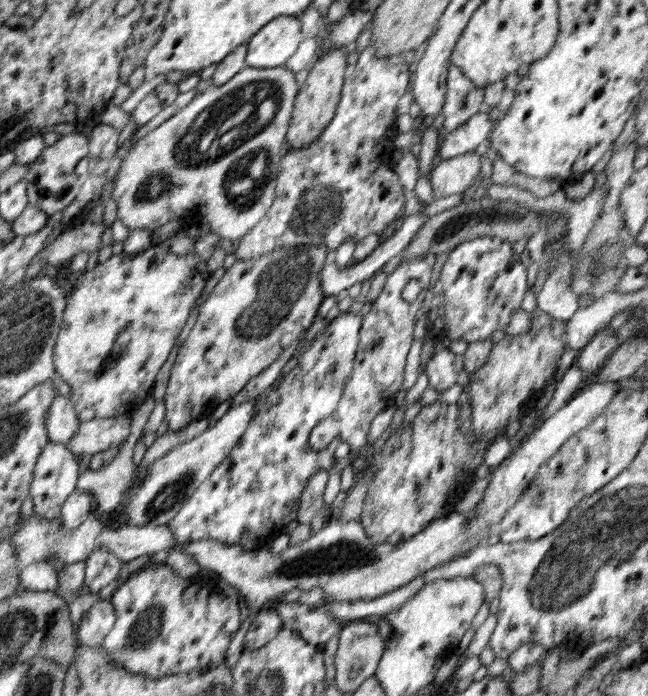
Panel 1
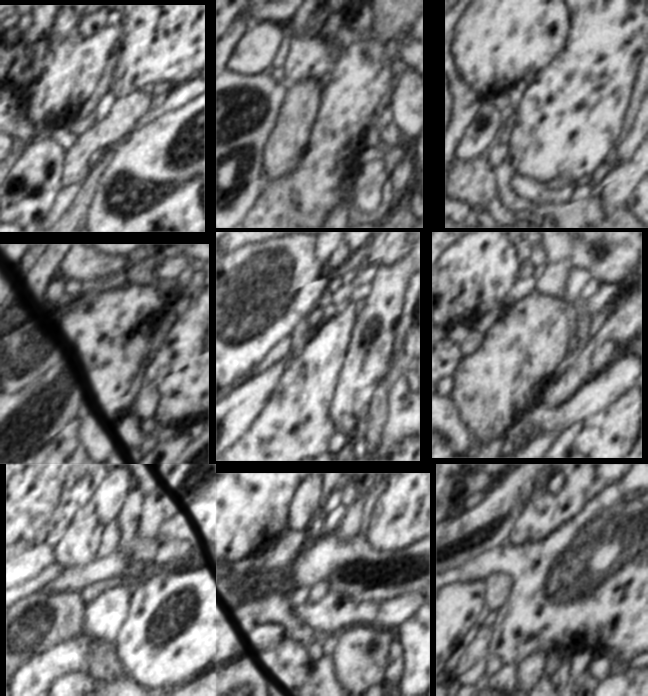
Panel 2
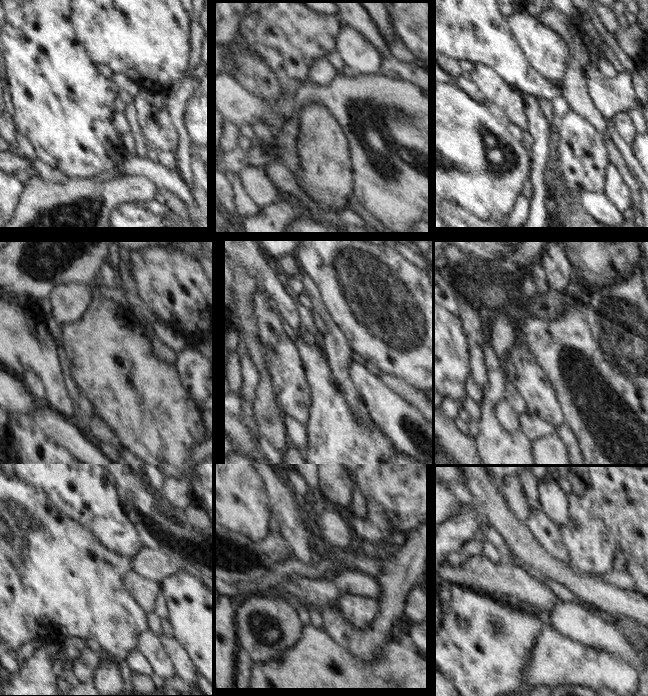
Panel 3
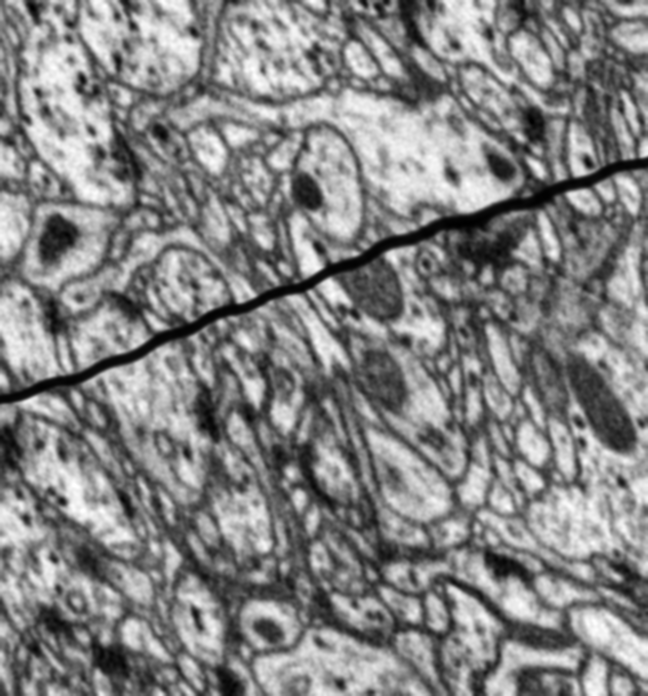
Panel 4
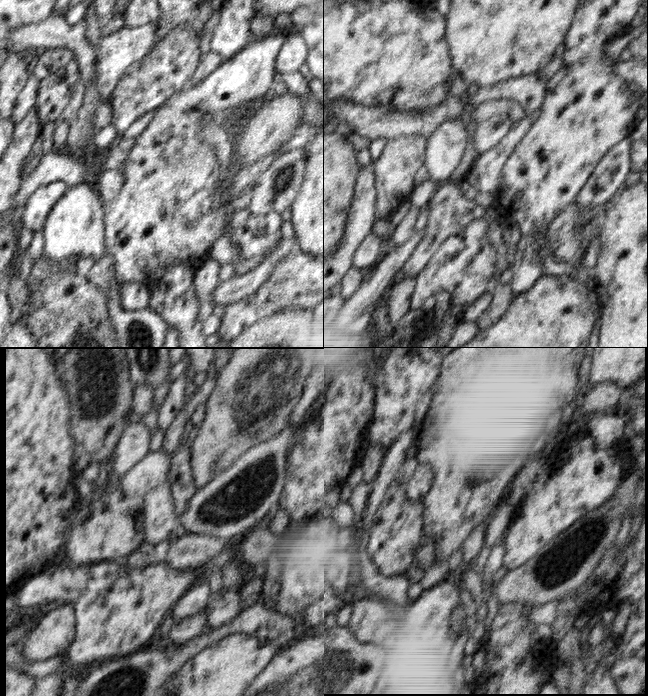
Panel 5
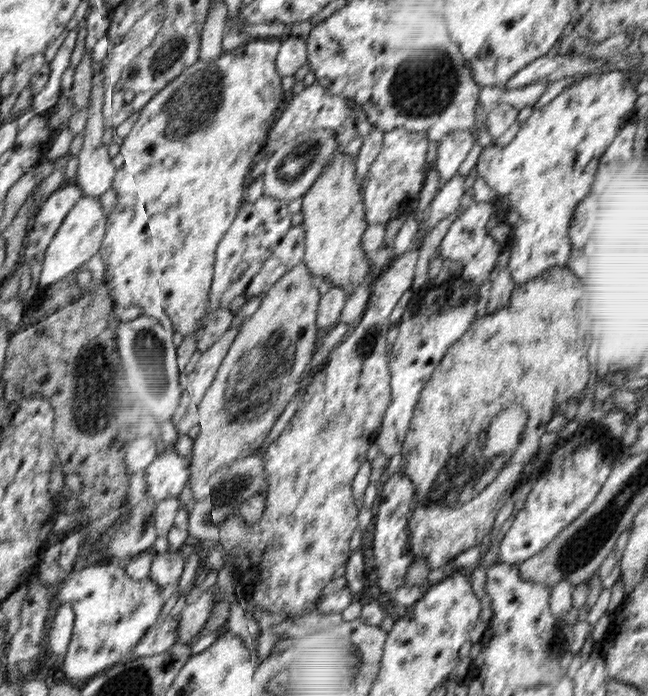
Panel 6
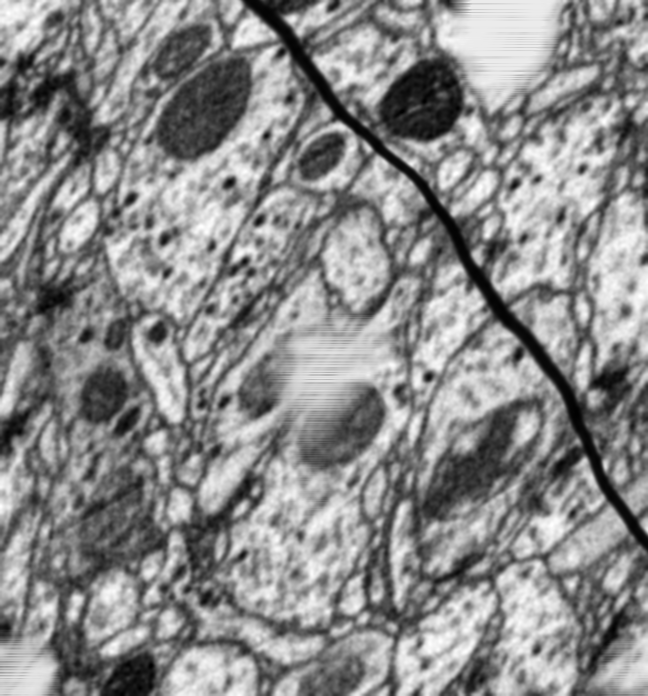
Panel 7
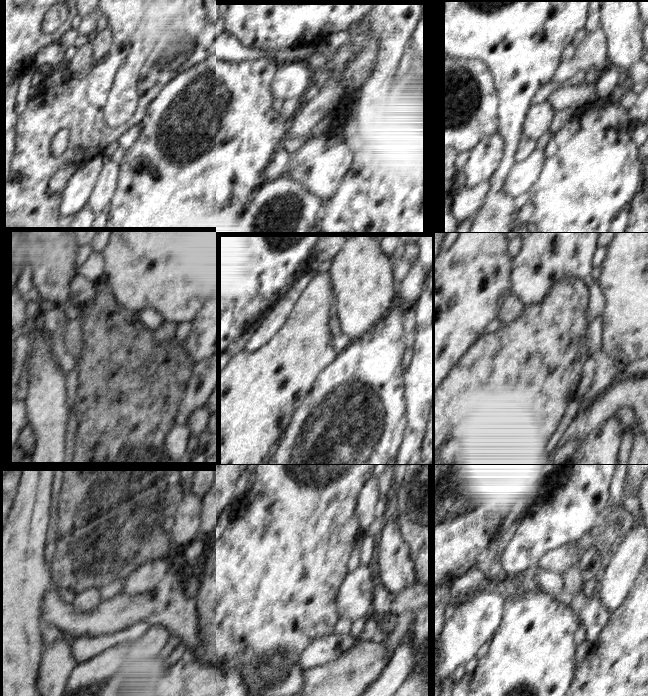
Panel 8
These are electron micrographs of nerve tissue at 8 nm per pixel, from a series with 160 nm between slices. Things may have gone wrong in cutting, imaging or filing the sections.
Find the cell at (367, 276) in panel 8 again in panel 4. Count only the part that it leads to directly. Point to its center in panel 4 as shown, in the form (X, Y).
(327, 184)

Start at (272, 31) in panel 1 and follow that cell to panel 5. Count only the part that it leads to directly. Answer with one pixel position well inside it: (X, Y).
(293, 55)

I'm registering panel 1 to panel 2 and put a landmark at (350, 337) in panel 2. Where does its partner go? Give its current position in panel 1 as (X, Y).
(362, 340)

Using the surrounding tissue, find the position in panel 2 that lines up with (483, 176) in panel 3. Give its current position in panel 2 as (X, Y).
(137, 198)

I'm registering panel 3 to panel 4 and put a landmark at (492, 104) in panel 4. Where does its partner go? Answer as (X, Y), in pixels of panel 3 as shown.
(491, 88)

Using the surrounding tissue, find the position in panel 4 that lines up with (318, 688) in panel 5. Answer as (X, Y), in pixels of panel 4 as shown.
(334, 685)

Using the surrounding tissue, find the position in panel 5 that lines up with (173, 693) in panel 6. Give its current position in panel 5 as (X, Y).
(177, 686)

